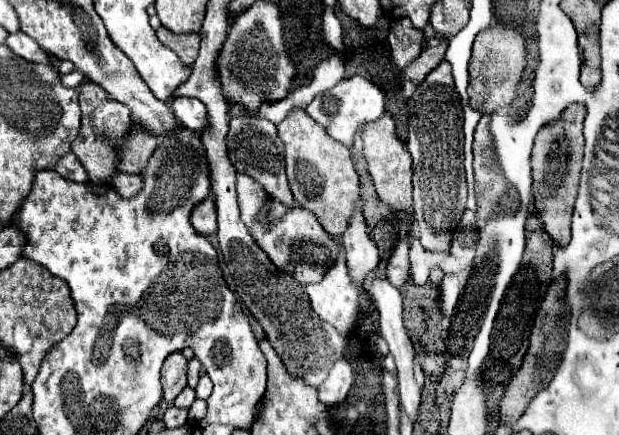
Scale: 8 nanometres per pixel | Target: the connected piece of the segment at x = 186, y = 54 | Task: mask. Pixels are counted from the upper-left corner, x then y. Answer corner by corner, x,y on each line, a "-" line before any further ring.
160,27
156,35
166,47
170,47
180,57
180,61
184,65
192,67
194,59
198,57
198,47
200,47
200,35
198,33
194,33
194,35
192,33
190,35
176,35
176,33
166,31
164,27

